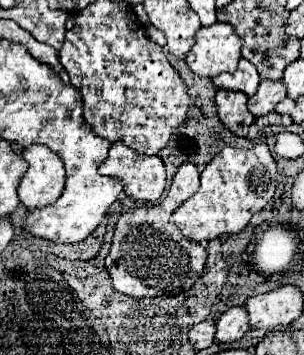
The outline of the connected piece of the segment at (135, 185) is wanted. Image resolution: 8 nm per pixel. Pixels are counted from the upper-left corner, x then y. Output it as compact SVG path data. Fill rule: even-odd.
M114 143L110 147L110 153L100 165L98 173L120 179L124 193L140 201L156 201L166 187L162 159L156 155L138 155L124 143Z

